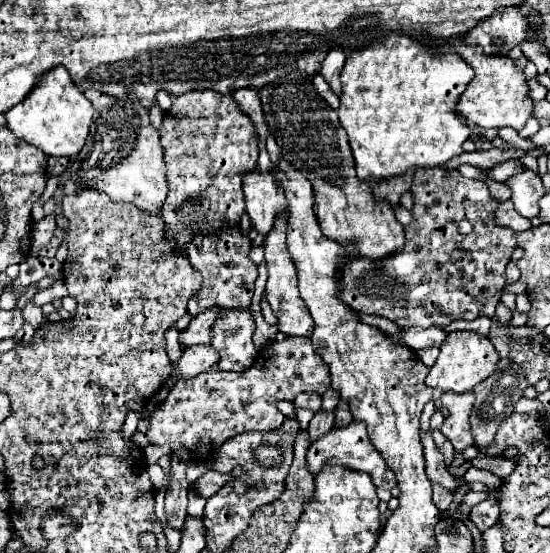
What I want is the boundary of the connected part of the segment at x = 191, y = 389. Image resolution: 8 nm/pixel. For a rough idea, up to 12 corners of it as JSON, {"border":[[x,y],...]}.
{"border":[[308,337],[242,373],[178,381],[152,445],[192,463],[244,431],[278,429],[276,403],[330,387]]}

